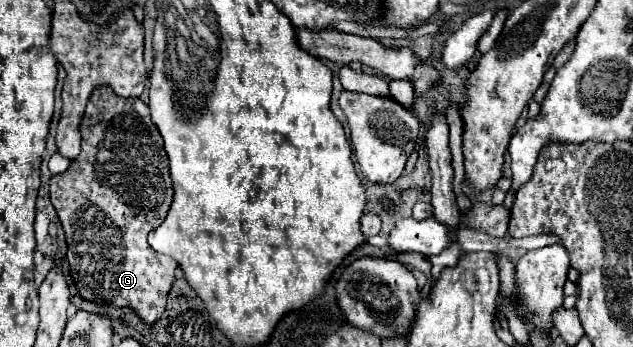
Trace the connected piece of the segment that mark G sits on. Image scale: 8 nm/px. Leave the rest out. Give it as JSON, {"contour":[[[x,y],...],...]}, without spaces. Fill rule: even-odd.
{"contour":[[[101,86],[101,88],[97,88],[91,94],[91,98],[87,102],[87,112],[85,112],[85,118],[83,118],[79,130],[81,130],[81,154],[71,160],[71,166],[63,174],[55,174],[49,180],[51,204],[55,206],[57,214],[59,214],[59,220],[63,224],[63,228],[65,228],[65,236],[67,236],[67,260],[69,260],[69,268],[71,268],[73,280],[75,280],[75,284],[79,288],[79,294],[83,298],[93,300],[93,302],[107,302],[111,306],[131,306],[133,310],[137,310],[137,314],[145,322],[155,322],[165,310],[167,292],[169,292],[169,288],[173,284],[173,278],[175,278],[173,272],[177,268],[177,262],[171,256],[153,252],[153,248],[147,244],[147,234],[163,222],[163,218],[167,216],[167,210],[171,206],[171,200],[173,200],[173,188],[171,188],[171,176],[169,176],[169,160],[167,160],[167,154],[165,154],[165,148],[163,148],[163,138],[161,138],[157,126],[153,124],[153,120],[149,116],[149,108],[147,108],[145,102],[141,102],[139,98],[121,98],[109,86]]]}

